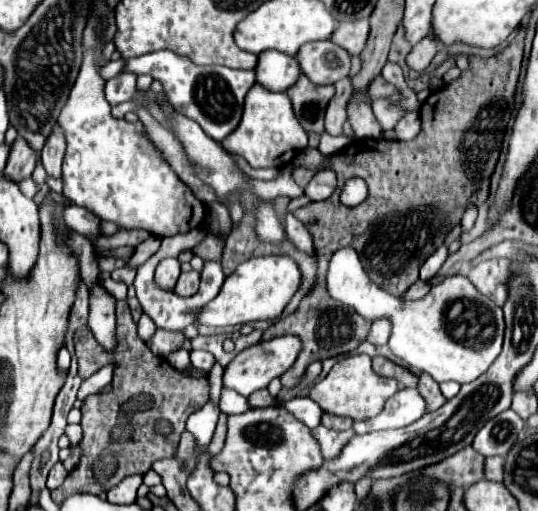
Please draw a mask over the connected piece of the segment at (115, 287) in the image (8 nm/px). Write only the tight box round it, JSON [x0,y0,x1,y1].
[100,274,128,300]

